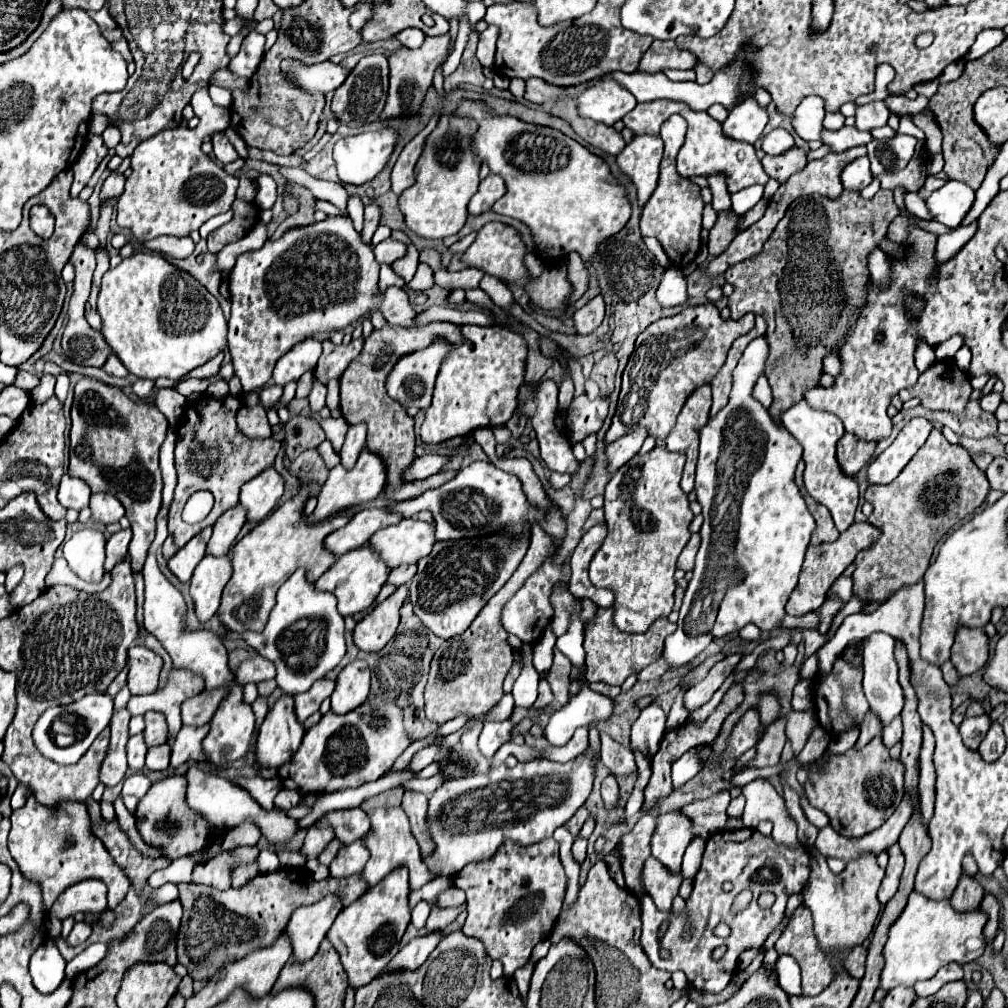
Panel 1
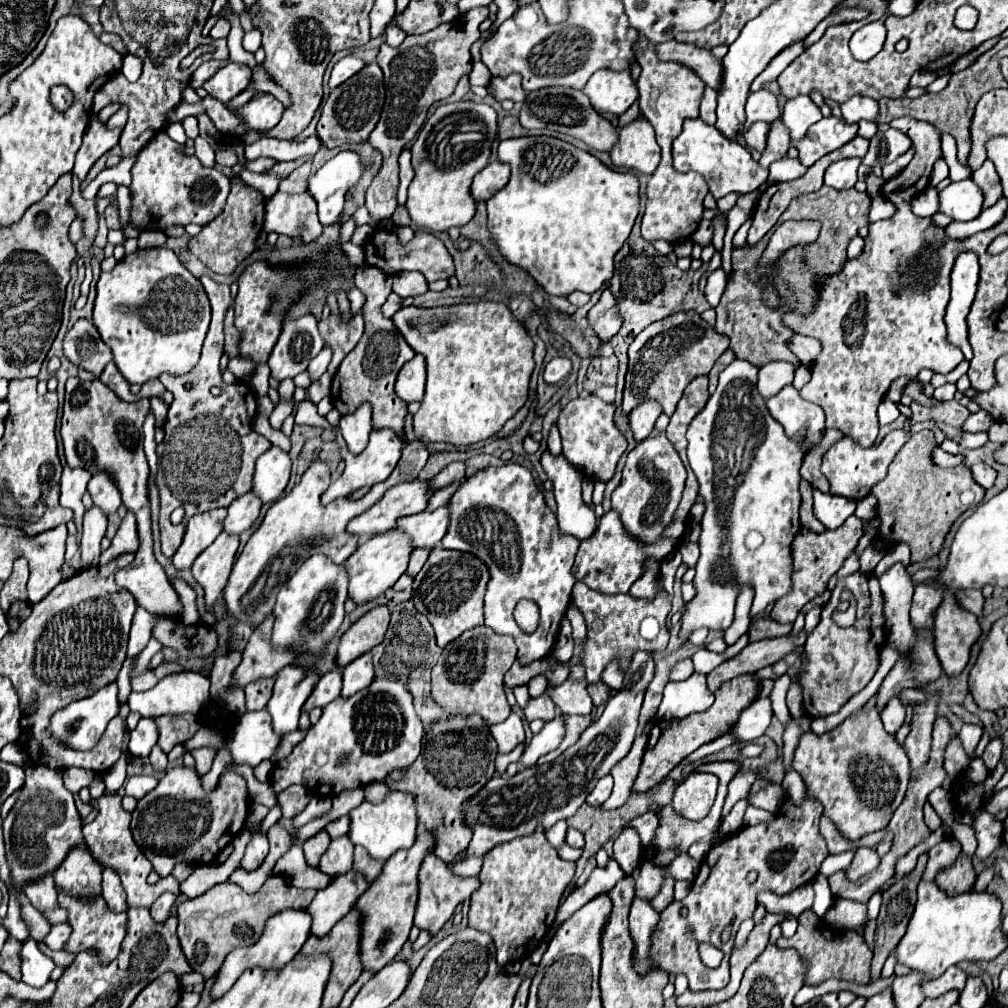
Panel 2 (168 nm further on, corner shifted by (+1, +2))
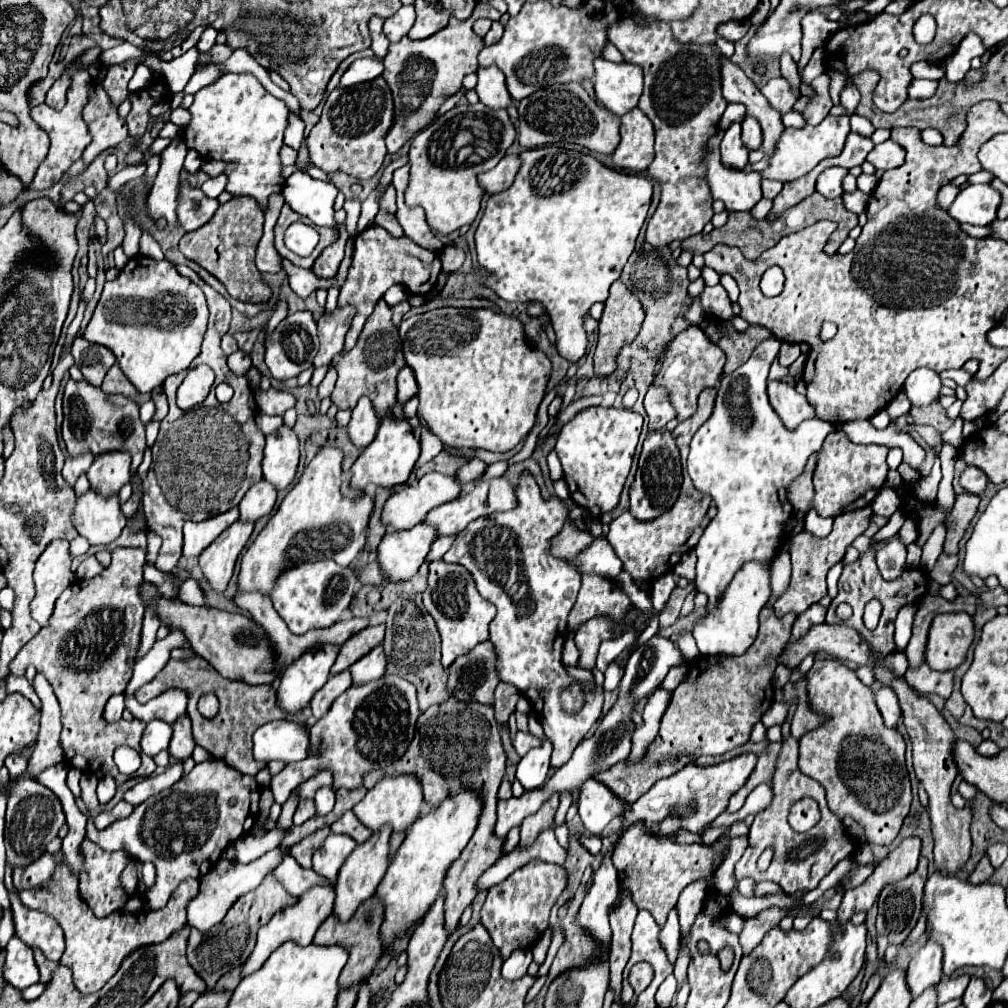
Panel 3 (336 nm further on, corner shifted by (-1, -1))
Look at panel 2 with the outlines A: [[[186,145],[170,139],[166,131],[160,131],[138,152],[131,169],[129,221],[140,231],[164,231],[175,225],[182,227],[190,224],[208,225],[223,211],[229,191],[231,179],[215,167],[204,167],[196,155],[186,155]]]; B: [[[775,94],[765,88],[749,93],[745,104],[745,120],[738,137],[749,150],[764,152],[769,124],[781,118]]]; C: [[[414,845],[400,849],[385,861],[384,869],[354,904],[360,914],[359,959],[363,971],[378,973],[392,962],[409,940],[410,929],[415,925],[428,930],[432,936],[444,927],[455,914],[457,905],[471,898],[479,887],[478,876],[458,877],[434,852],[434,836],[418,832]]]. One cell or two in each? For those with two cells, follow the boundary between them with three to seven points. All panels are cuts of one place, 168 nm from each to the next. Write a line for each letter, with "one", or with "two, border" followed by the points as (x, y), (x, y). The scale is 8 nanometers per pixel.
A: one
B: two, border (768, 124), (764, 121), (756, 121), (742, 136), (743, 140)
C: two, border (432, 848), (423, 856), (419, 864), (417, 898), (412, 920), (414, 924)

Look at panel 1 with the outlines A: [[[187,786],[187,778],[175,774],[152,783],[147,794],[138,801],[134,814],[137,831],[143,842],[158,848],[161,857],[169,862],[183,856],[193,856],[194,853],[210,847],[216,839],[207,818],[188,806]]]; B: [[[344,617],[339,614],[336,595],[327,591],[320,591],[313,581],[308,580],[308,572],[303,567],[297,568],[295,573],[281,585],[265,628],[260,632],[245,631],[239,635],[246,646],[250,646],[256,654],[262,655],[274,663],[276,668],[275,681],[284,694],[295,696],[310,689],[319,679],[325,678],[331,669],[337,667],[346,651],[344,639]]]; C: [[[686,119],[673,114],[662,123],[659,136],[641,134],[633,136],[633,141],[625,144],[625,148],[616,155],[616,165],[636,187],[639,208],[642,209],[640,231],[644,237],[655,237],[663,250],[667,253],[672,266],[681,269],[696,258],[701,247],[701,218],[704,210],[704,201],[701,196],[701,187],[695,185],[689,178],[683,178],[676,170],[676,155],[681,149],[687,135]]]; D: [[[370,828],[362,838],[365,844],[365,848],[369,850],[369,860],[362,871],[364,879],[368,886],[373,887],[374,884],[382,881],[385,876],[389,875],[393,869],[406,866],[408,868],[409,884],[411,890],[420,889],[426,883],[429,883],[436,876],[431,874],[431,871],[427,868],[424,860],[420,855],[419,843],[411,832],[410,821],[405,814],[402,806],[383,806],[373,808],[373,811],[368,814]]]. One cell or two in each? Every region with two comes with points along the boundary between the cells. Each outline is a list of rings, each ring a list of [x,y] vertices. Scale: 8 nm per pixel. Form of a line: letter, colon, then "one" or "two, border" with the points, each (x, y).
A: one
B: one
C: two, border (660, 136), (663, 151), (659, 163), (658, 179), (652, 193), (642, 208)
D: one

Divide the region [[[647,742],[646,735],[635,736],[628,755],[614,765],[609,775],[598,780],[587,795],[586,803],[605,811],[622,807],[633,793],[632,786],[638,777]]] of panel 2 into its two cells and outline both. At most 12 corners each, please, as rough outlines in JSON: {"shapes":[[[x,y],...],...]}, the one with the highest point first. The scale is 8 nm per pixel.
{"shapes":[[[635,736],[614,765],[612,792],[600,810],[622,807],[633,793],[647,742]],[[612,775],[598,780],[587,795],[586,803],[601,807],[610,797]]]}

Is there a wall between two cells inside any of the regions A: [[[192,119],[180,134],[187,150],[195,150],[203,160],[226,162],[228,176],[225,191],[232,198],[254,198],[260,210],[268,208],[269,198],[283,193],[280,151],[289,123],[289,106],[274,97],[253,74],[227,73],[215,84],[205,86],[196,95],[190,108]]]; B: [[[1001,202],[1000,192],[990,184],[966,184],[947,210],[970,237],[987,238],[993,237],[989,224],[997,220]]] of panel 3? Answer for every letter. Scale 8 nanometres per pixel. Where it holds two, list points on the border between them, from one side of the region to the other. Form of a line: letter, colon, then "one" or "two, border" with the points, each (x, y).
A: one
B: two, border (961, 224), (969, 223), (988, 226)

